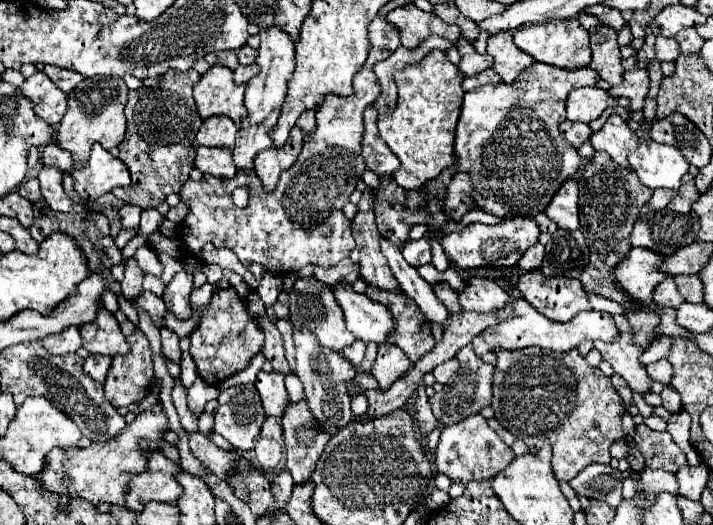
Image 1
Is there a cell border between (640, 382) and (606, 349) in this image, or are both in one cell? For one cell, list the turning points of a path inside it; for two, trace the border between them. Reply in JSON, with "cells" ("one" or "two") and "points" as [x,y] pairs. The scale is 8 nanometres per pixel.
{"cells":"one","points":[[625,363]]}

